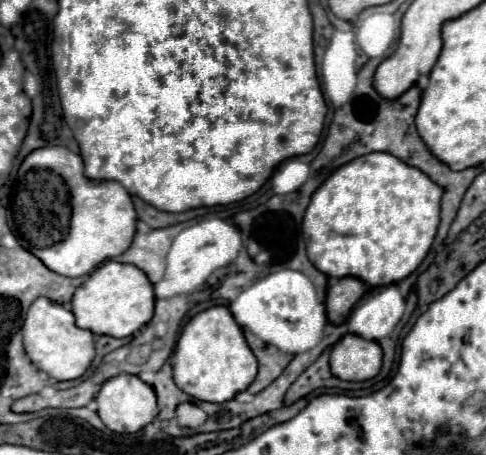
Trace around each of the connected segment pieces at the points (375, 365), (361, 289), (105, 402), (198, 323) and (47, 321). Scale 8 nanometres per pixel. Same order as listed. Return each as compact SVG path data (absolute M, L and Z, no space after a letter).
M347 334L333 346L329 356L329 366L333 376L341 380L363 382L379 374L381 360L383 352L377 342Z
M341 278L333 282L327 290L325 298L325 308L327 308L327 318L331 324L343 324L343 320L349 316L353 306L361 300L365 294L365 284L357 278Z
M119 374L113 376L111 380L107 380L99 394L97 394L97 414L103 420L103 424L119 434L125 432L137 432L141 428L145 428L147 424L153 422L153 418L157 416L157 398L155 398L155 390L145 384L139 376L133 374Z
M213 306L193 316L183 328L175 354L173 354L173 380L175 384L203 402L223 404L247 386L257 376L257 358L245 342L241 328L227 306Z
M37 298L31 304L23 324L23 346L31 362L55 380L75 380L83 376L95 358L93 334L77 328L73 312L49 298Z

